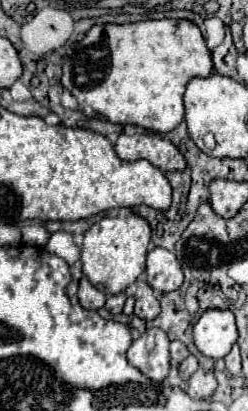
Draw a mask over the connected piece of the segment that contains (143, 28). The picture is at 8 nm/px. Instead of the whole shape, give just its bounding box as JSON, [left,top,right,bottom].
[62,18,214,132]

